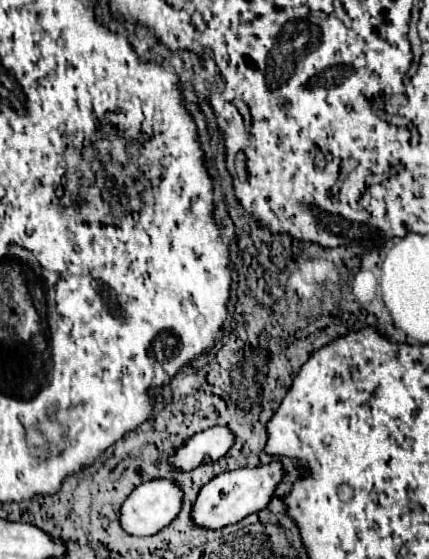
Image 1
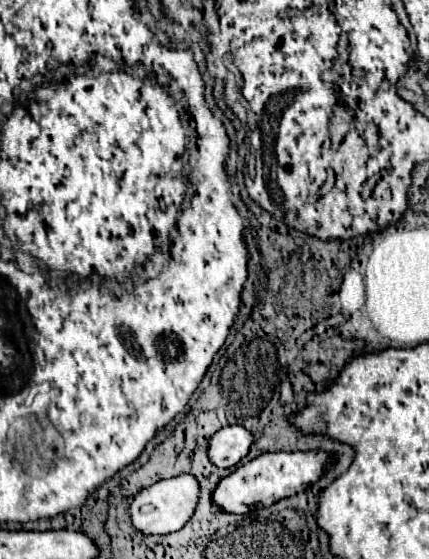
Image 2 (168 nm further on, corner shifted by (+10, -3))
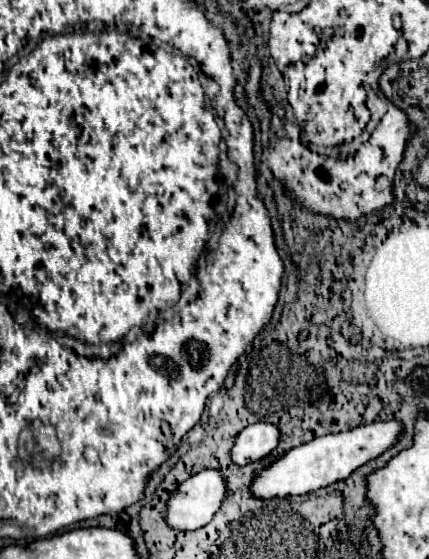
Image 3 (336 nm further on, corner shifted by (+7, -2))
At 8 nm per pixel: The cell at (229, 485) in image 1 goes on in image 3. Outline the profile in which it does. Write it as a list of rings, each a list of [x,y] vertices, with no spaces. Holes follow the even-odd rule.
[[[388,420],[388,422],[358,426],[348,432],[326,434],[326,436],[314,438],[312,442],[306,442],[292,450],[286,450],[272,464],[258,470],[248,486],[248,492],[254,498],[270,500],[276,496],[288,498],[288,496],[308,494],[318,488],[326,488],[332,482],[348,478],[356,468],[360,468],[362,464],[366,464],[372,458],[380,456],[384,450],[388,450],[398,440],[400,432],[402,432],[402,424],[396,420]]]

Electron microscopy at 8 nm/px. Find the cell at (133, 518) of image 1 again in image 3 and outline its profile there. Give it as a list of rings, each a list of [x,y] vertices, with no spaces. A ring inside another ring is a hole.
[[[202,470],[194,476],[190,476],[188,480],[184,480],[178,486],[178,492],[172,494],[166,500],[166,510],[164,510],[164,520],[168,522],[168,526],[172,526],[174,530],[196,530],[202,528],[204,524],[208,524],[214,516],[214,512],[220,508],[222,500],[224,500],[224,480],[220,476],[218,470]]]

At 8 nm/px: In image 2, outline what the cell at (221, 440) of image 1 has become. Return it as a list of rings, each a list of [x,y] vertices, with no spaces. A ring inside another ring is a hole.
[[[243,425],[223,427],[209,441],[209,459],[217,467],[233,467],[247,457],[253,441],[253,433]]]

